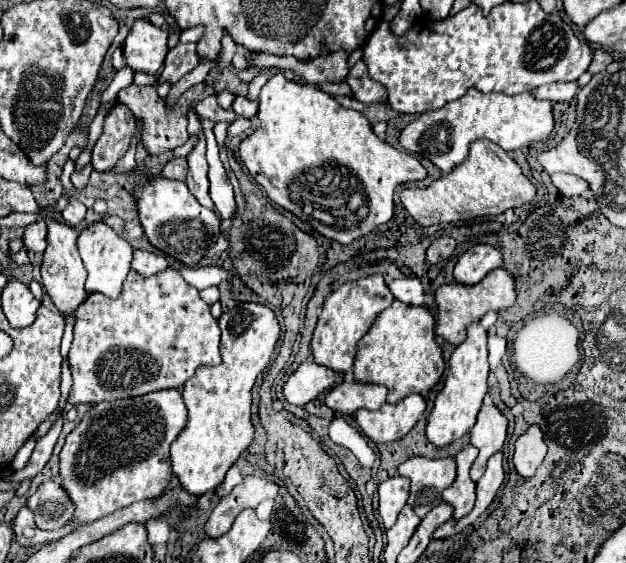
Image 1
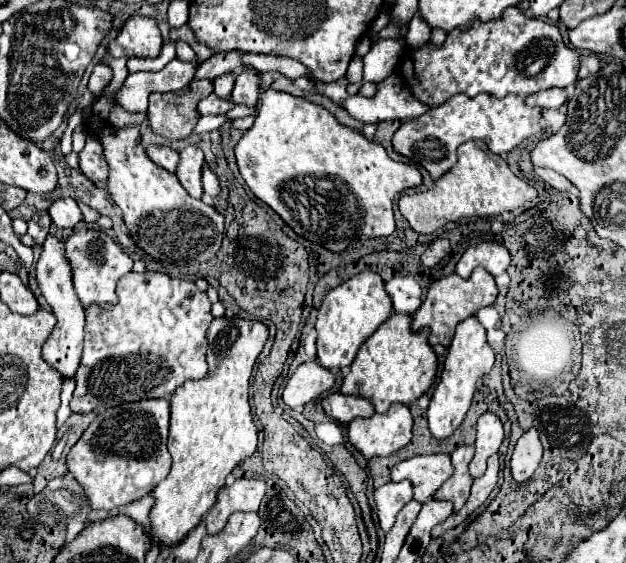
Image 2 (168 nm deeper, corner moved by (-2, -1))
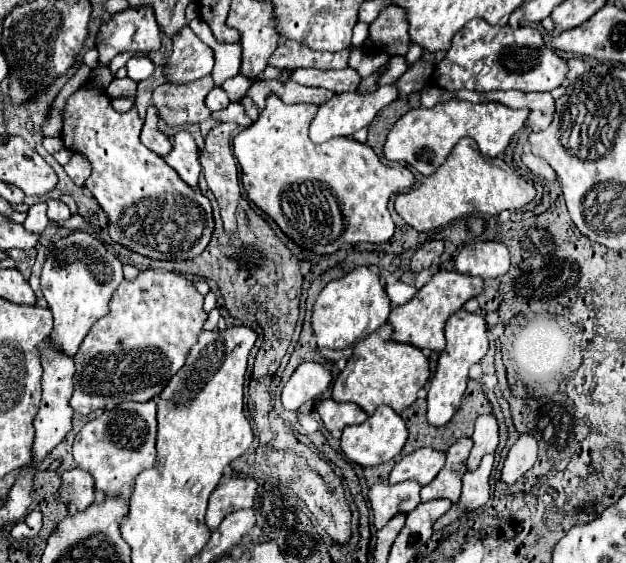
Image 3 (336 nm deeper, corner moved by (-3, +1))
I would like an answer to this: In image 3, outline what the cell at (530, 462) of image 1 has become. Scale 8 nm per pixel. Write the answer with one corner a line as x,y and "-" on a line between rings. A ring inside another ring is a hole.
521,434
503,462
501,480
505,484
515,484
535,464
535,460
537,460
537,440
531,434

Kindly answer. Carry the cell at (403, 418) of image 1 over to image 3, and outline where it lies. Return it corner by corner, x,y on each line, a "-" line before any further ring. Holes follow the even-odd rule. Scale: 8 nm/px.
379,406
377,412
373,416
369,416
363,424
347,426
347,428
343,428
343,434
341,434
341,450
343,450
343,454
351,462
359,464
361,468
379,466
383,462
389,462
393,456
397,456
401,452
405,442
407,442
405,422
389,406

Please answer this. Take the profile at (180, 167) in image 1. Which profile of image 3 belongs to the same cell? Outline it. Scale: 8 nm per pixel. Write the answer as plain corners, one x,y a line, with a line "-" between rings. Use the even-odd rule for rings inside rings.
149,106
147,108
147,116
145,116
145,124
143,124
143,130
141,130
141,142
157,152
159,156
165,156
171,152
171,142
169,138
159,130
157,126
159,122
159,114
157,114
157,108
155,106

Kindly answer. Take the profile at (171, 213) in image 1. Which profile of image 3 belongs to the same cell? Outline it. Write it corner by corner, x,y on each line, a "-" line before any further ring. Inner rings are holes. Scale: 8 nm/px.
89,80
63,106
61,140
71,152
89,158
93,174
85,180
85,188
107,214
113,242
155,260
195,258
213,234
211,204
201,192
189,190
159,154
141,144
141,126
143,120
135,106
123,114
115,112
111,96

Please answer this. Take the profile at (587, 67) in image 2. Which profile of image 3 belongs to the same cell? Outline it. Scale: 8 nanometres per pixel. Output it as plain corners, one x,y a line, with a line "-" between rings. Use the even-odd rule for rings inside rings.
581,58
567,60
567,66
569,66
569,72
567,72
567,80
569,82
575,82
575,78
579,78
587,70
587,66
585,66
585,62

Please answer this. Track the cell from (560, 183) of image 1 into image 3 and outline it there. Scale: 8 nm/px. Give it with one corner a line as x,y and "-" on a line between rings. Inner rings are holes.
525,152
525,154
521,156
521,160
523,160
523,164
525,164
535,176
541,176
541,178
545,178
545,180
555,180
553,168
551,168
543,158
533,156
531,152

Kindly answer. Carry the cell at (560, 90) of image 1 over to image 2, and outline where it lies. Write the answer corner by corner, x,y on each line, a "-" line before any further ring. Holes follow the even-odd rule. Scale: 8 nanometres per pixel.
548,88
544,92
536,92
526,98
526,104
540,108
560,108
566,102
568,102
568,94
564,88

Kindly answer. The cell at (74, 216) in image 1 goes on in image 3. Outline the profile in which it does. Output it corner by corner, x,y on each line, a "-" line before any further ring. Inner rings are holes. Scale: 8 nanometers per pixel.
47,200
47,206
49,206
47,216
49,216
49,220
53,220
53,222
67,220
67,218
71,216
69,208
67,208
67,206
65,206
61,200

